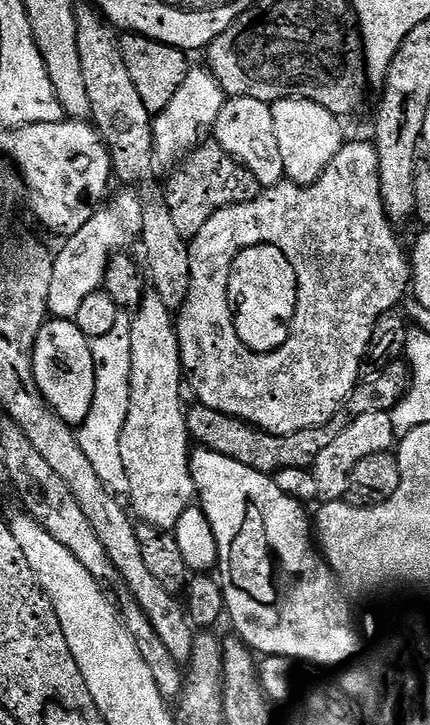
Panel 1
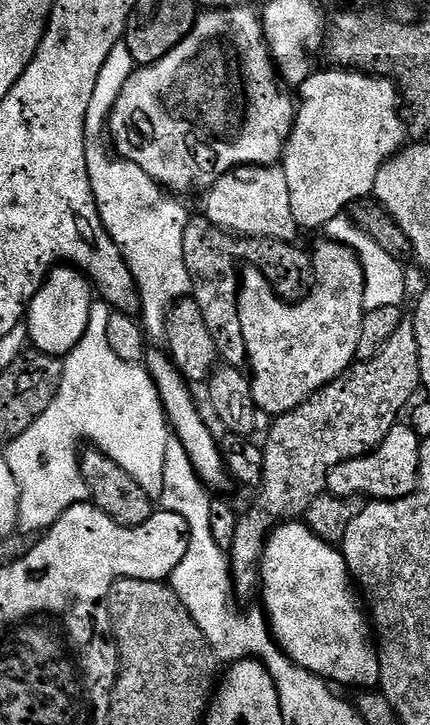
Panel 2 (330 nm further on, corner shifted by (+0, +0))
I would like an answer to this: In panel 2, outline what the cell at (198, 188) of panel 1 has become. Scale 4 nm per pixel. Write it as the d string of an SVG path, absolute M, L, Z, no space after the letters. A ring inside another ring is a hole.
M206 218L189 219L182 238L182 254L186 270L192 279L191 299L198 302L202 318L206 318L206 330L214 338L217 357L229 368L243 369L248 355L242 338L242 322L238 318L238 268L236 260L245 260L245 265L261 269L272 283L272 288L284 300L296 302L309 291L314 280L312 257L307 251L295 248L295 243L286 240L257 240L237 238L222 228L215 228Z

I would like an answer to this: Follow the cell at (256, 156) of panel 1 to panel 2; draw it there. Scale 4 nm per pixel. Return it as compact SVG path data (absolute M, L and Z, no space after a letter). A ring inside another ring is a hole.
M245 166L228 172L214 187L207 189L203 215L215 228L222 228L240 238L257 240L295 241L298 225L294 210L290 210L290 186L286 186L286 174L280 166Z

